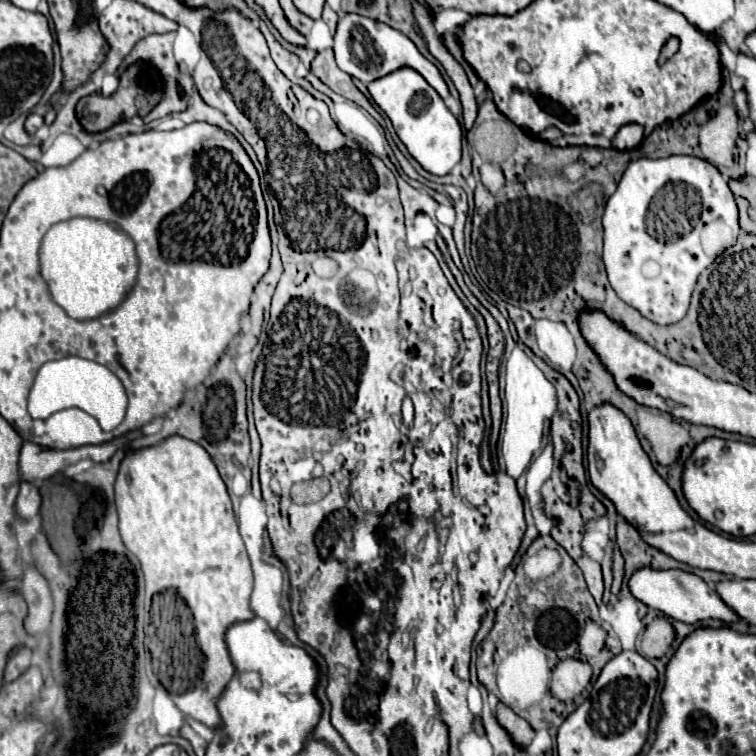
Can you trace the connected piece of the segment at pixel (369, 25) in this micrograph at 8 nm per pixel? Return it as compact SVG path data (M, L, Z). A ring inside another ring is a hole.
M344 14L338 20L338 30L334 34L333 50L338 68L344 70L346 74L350 74L352 78L358 78L364 84L370 84L370 82L374 82L374 80L390 74L390 72L402 68L402 66L408 66L408 68L414 68L418 74L422 74L424 80L442 98L448 98L450 96L448 86L446 86L444 78L440 76L438 68L432 62L428 62L418 52L418 48L402 32L390 28L388 24L382 24L382 22L376 22L376 20L358 16L358 14Z

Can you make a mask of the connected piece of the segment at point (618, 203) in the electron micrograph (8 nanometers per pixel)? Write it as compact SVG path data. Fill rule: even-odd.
M668 156L668 158L638 158L628 164L616 192L608 198L602 216L603 253L602 260L608 272L610 286L614 292L644 318L654 324L676 324L688 312L690 296L698 276L728 248L736 244L740 234L738 210L734 194L728 182L722 178L716 166L696 156ZM666 182L690 184L702 204L700 222L692 230L692 240L686 240L688 250L674 250L674 242L658 242L658 250L650 248L650 236L646 234L646 210L652 196Z

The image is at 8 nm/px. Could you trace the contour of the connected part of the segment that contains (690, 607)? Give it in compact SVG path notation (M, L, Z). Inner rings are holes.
M642 566L630 576L628 588L632 596L648 608L660 610L670 618L686 624L696 624L706 618L718 618L726 624L738 620L738 616L720 600L720 596L700 576L686 570L654 570L650 566Z

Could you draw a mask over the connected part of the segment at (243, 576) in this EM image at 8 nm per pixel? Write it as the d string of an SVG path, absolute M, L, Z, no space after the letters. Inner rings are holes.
M178 434L162 440L160 444L140 450L126 448L124 452L126 454L120 462L114 486L116 510L120 518L118 526L122 542L132 554L136 554L146 578L146 596L152 606L148 626L148 648L152 656L152 666L158 680L170 692L174 704L186 716L210 728L216 728L220 726L220 716L214 700L234 674L234 666L224 644L224 632L230 624L252 618L248 606L248 598L252 592L252 568L242 536L238 532L226 484L220 478L210 454L198 442L180 438ZM162 590L174 590L184 600L184 604L180 606L176 602L178 598L168 598Z

